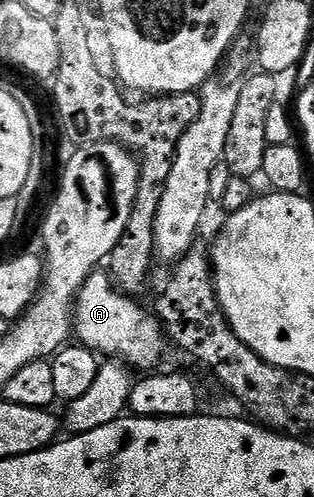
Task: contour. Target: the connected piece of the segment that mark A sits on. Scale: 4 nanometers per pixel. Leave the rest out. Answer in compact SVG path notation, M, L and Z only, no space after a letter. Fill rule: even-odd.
M106 272L92 273L75 298L73 333L88 349L94 349L104 358L129 363L135 371L151 371L158 366L155 364L162 359L163 352L169 349L169 341L158 316L151 314L150 317L135 299L113 287L112 278Z

